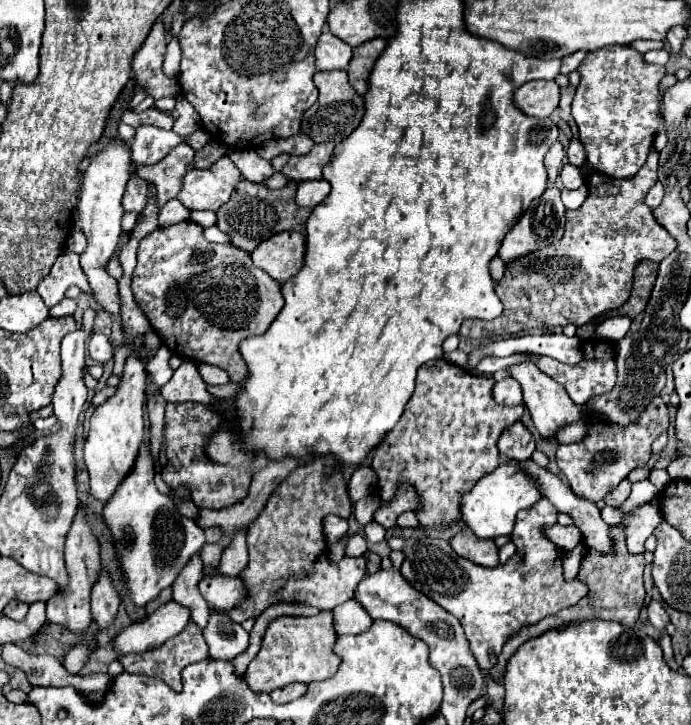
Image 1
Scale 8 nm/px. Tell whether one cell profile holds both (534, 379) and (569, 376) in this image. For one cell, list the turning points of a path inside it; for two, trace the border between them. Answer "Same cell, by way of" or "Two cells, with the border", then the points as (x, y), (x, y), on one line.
Two cells, with the border (532, 359), (543, 373), (554, 378), (557, 383), (560, 383), (565, 388), (569, 397), (577, 405), (584, 406)

